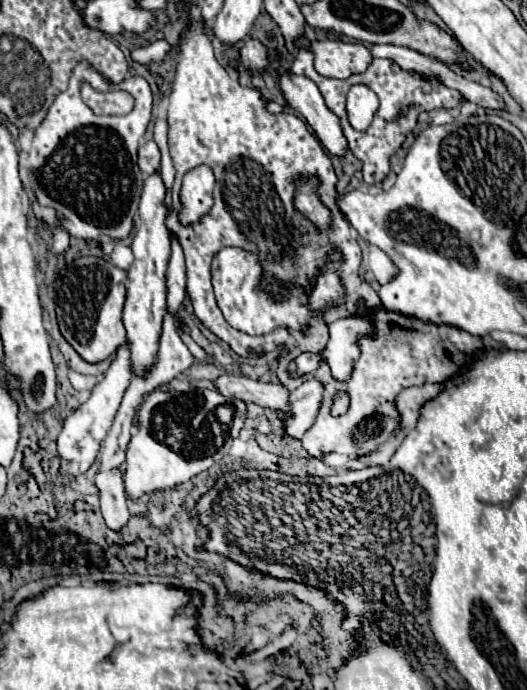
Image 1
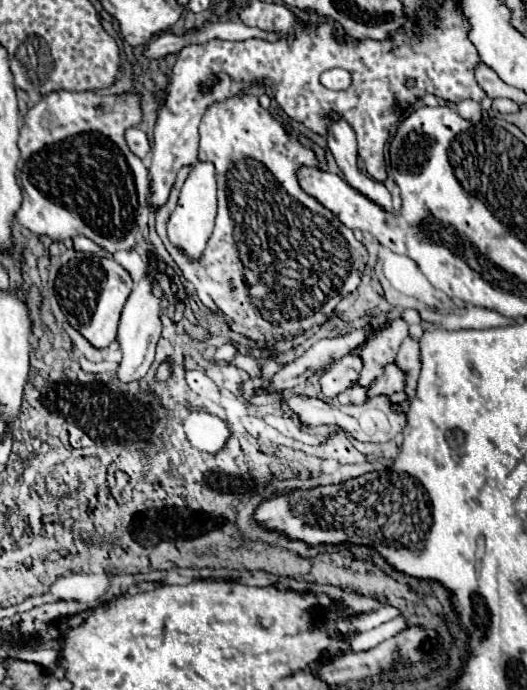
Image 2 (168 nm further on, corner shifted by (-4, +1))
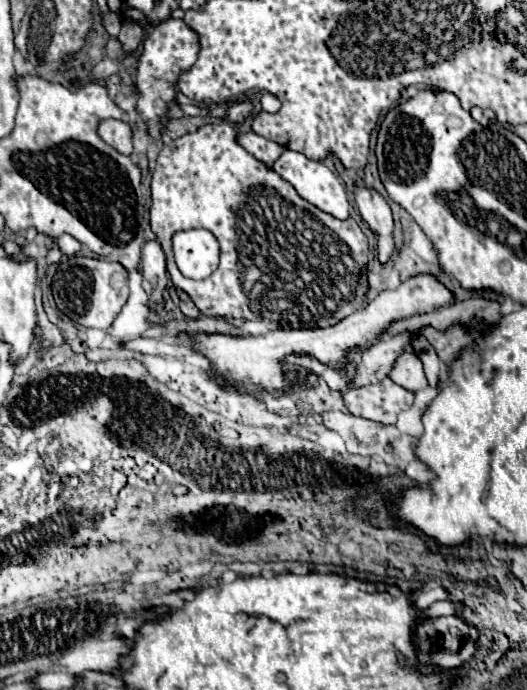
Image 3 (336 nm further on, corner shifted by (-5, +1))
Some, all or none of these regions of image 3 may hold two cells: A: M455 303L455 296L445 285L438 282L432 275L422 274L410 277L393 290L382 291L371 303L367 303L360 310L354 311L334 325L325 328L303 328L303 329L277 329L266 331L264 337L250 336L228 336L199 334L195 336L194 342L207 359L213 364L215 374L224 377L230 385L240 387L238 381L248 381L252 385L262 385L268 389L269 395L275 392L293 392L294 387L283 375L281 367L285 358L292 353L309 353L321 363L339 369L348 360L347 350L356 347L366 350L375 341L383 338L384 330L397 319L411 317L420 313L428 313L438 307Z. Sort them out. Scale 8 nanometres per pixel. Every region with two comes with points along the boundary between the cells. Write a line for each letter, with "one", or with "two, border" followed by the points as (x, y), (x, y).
A: one

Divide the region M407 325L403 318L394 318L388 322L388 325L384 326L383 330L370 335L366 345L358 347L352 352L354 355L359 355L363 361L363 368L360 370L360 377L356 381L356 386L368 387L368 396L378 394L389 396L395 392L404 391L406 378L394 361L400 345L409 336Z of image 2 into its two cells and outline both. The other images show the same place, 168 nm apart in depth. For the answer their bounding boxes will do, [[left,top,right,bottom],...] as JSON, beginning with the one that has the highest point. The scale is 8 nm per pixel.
[[352,318,409,387],[368,363,406,396]]

